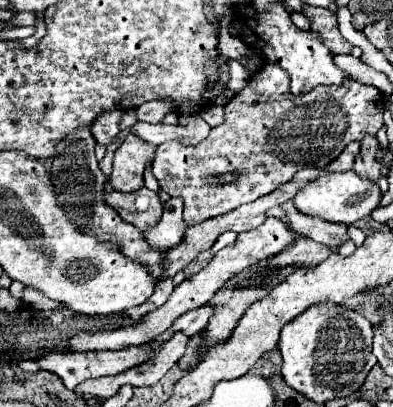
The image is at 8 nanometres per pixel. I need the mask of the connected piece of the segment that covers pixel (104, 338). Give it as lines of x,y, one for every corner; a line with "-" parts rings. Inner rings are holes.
267,218
259,228
243,232
237,236
233,246
227,246
223,250
217,252
217,256
205,266
201,268
197,274
193,274
191,278
187,278
185,282
181,282
179,286
175,286
171,298
161,306
155,308
151,314
147,314
143,318
143,322
137,322
135,326
127,326
127,328
119,328
119,330
111,330
111,332
79,332
73,340
71,340
71,350
121,350
127,346
141,346
147,344
149,340
153,340
155,336
163,334
165,330
169,330
169,326
185,312
199,308
201,304
205,304
209,300
209,296
213,296
219,288
223,288
223,284
235,276
237,272
241,272
243,268
247,268
249,264
255,264
259,260
265,260
277,252
281,252
289,242
293,242
293,234
289,232
289,228
279,220
279,218

